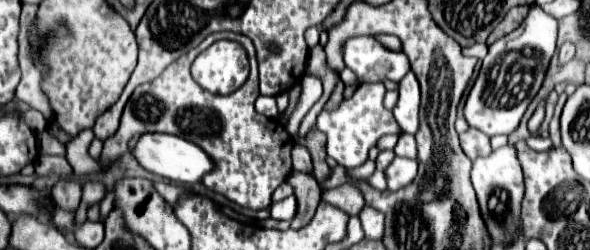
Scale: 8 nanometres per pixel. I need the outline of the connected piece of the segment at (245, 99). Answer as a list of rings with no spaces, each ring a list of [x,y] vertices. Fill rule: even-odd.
[[[214,32],[206,36],[200,46],[196,46],[194,50],[186,52],[182,58],[172,62],[156,80],[142,84],[134,90],[134,94],[130,96],[124,108],[118,132],[104,142],[100,162],[108,164],[110,160],[124,154],[128,150],[128,142],[134,136],[140,136],[146,132],[176,134],[204,148],[216,162],[214,172],[210,172],[202,180],[206,188],[252,210],[268,208],[272,192],[292,172],[290,150],[294,146],[294,138],[288,136],[286,128],[280,126],[278,120],[266,118],[254,110],[254,100],[258,98],[258,94],[260,94],[258,92],[258,66],[256,66],[256,52],[254,52],[252,40],[236,32]],[[216,40],[236,40],[244,46],[244,50],[250,56],[248,80],[236,92],[226,94],[226,96],[212,94],[200,88],[190,76],[192,60]]]

